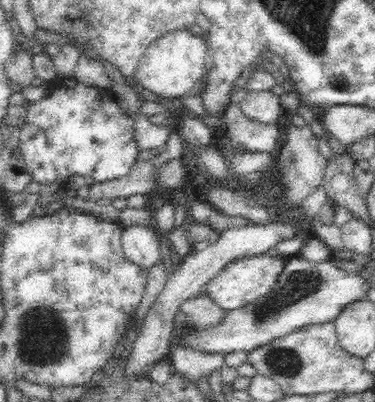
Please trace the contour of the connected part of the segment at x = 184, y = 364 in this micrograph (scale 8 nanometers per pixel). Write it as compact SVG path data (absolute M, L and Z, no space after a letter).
M176 340L167 353L173 369L194 383L203 377L207 378L211 371L223 367L225 357L225 353L205 353L191 347L181 347Z

